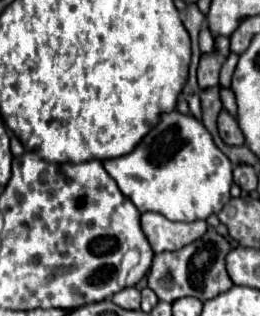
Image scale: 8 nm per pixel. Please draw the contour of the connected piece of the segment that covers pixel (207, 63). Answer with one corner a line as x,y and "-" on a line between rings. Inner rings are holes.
215,37
215,49
211,53
203,53
197,69
197,79
201,89
209,89
219,85
219,71
225,59
229,57
229,37

